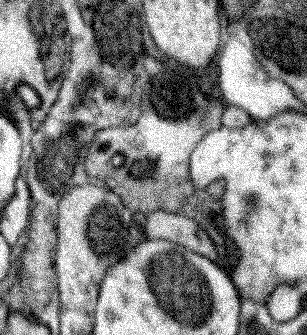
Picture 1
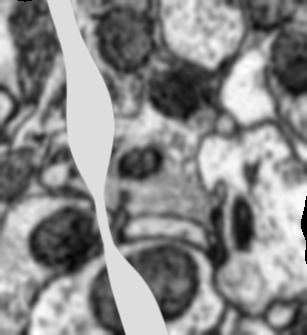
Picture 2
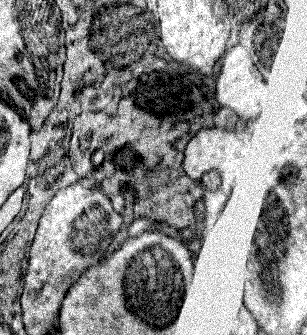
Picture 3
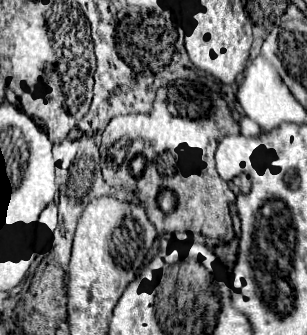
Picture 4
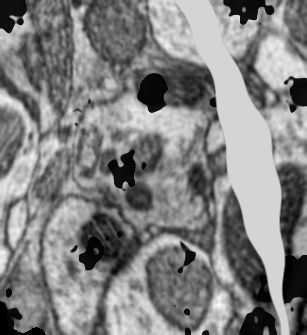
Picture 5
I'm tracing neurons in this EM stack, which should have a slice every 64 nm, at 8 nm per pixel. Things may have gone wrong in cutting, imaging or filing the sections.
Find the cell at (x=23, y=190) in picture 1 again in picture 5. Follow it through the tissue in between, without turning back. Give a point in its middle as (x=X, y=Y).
(x=18, y=219)

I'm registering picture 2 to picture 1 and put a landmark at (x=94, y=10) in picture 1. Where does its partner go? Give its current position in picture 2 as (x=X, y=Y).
(x=102, y=18)

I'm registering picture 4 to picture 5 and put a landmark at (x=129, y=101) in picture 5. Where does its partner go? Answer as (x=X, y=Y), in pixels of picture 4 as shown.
(x=156, y=112)

